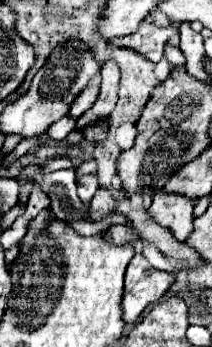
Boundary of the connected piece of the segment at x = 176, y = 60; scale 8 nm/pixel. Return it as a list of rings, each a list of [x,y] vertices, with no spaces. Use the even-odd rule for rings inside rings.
[[[166,44],[166,48],[164,48],[164,58],[170,62],[172,68],[184,64],[184,56],[182,56],[180,48],[174,48],[174,46],[170,46],[170,44]]]

